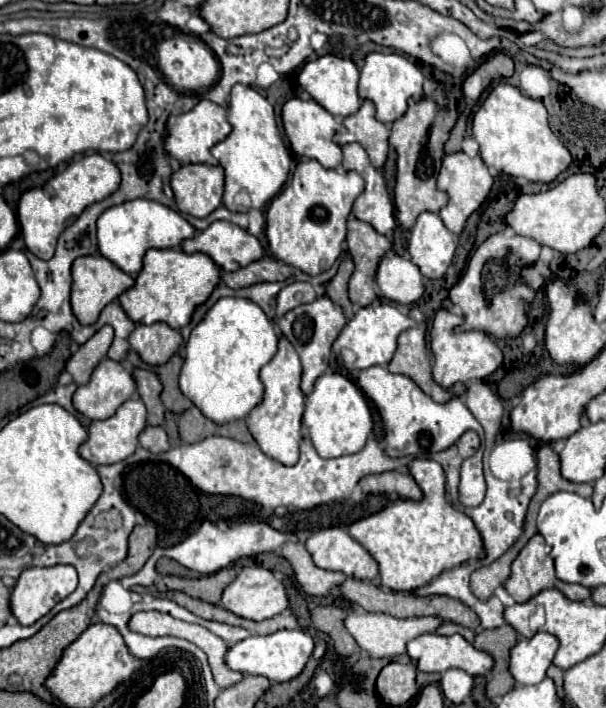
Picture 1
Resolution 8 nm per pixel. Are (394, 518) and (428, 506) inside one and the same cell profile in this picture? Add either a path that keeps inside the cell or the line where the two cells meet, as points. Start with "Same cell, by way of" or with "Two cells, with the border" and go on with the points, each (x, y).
Same cell, by way of (389, 513)

